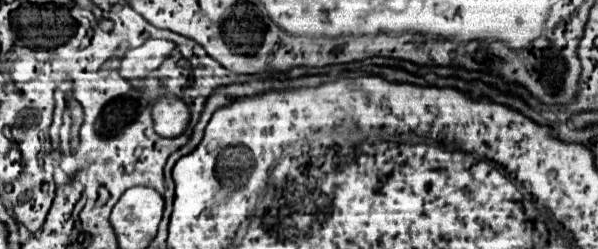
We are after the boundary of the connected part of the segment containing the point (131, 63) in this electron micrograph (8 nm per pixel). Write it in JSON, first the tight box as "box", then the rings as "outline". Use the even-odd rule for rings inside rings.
{"box":[120,40,175,90],"outline":[[[146,40],[142,46],[132,48],[124,54],[120,64],[120,74],[132,80],[132,86],[140,90],[144,87],[141,79],[147,78],[172,54],[175,44],[170,40]]]}

